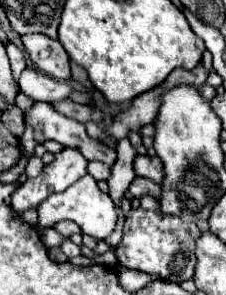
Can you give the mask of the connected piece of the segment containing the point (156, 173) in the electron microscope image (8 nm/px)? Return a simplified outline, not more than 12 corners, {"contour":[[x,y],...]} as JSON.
{"contour":[[137,155],[139,177],[163,181],[163,163],[157,157]]}

